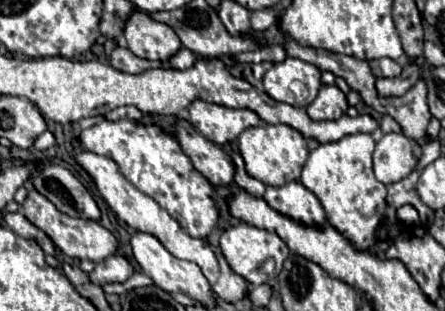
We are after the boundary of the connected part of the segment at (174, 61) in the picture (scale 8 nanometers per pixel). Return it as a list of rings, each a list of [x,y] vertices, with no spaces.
[[[181,47],[177,51],[177,55],[173,55],[169,59],[169,67],[173,67],[173,69],[189,69],[189,67],[195,65],[195,61],[197,61],[195,53],[189,51],[189,49],[185,49],[185,47]]]

